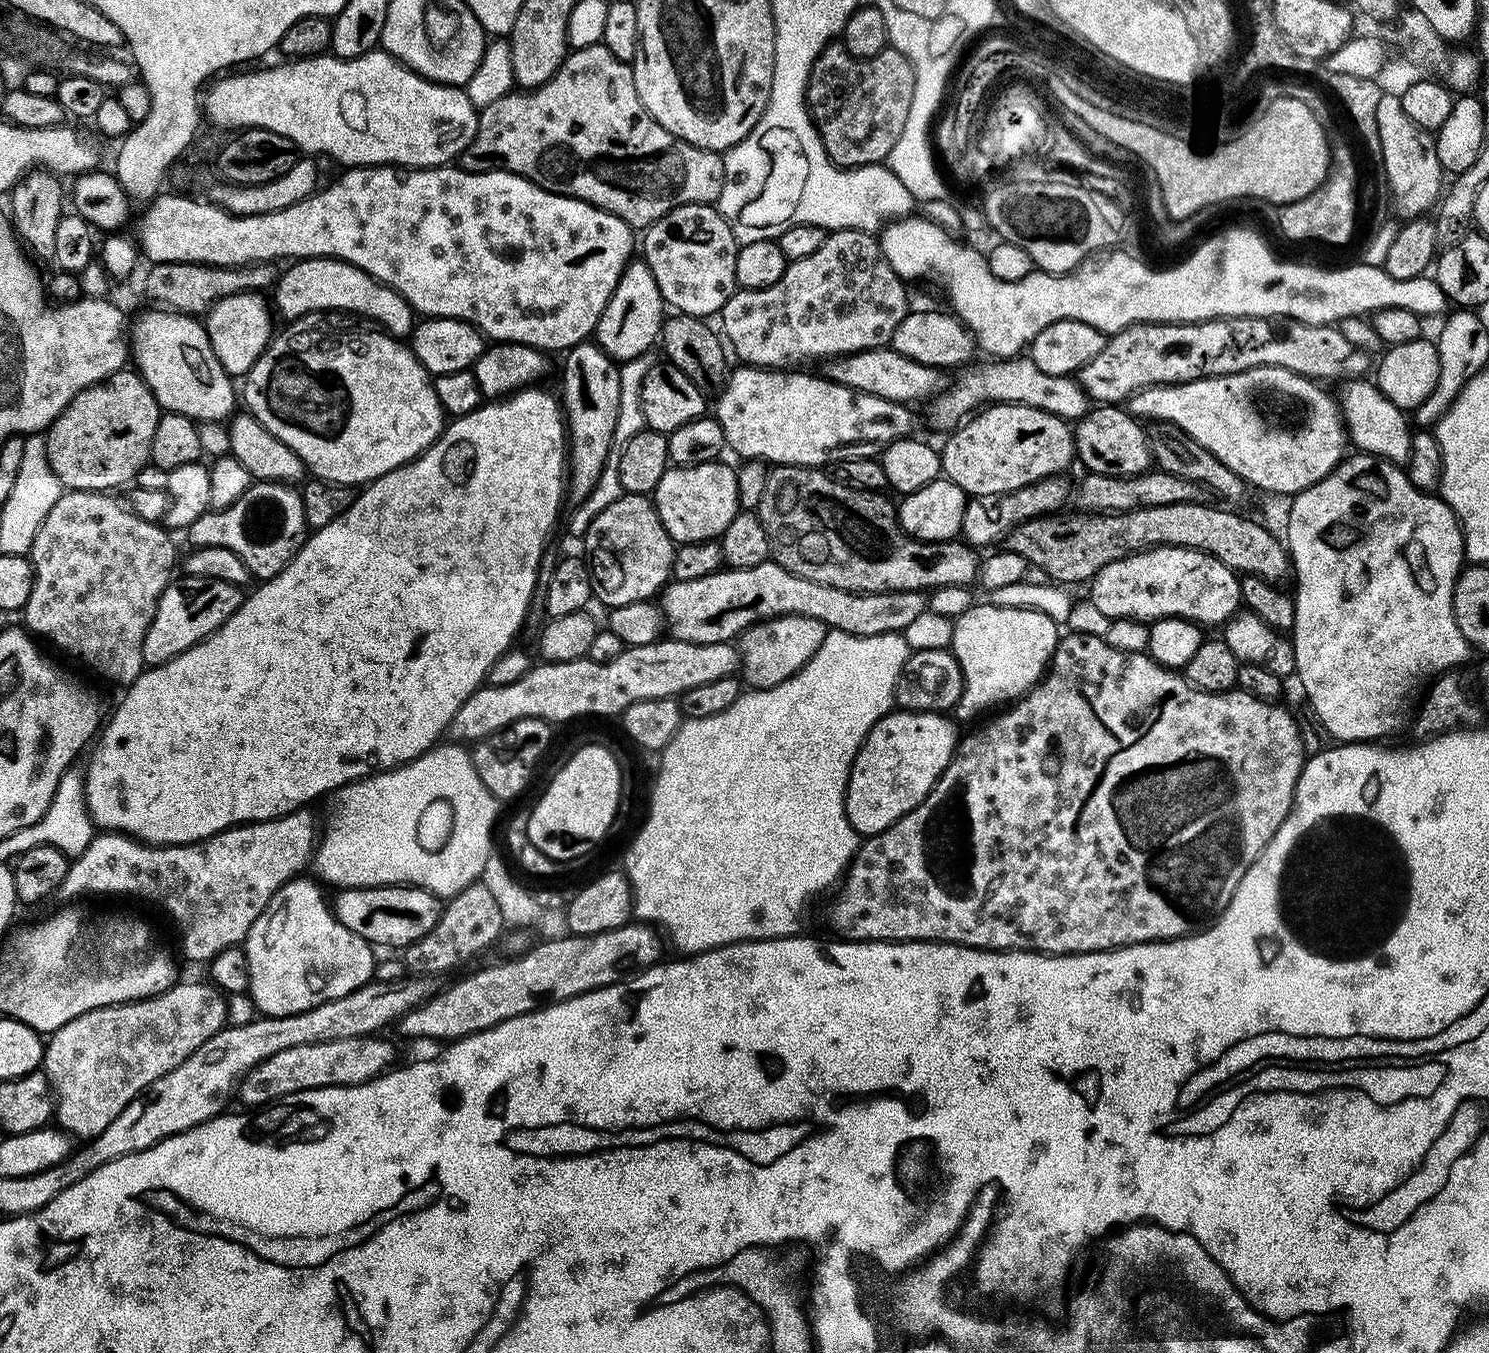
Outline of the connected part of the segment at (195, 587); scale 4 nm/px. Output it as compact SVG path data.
M184 578L184 581L169 584L167 590L156 607L154 618L150 622L150 630L146 630L146 638L142 642L142 654L145 665L165 664L178 654L190 650L198 642L202 642L210 633L218 629L238 610L244 601L245 593L241 585L230 582L218 582L214 578Z

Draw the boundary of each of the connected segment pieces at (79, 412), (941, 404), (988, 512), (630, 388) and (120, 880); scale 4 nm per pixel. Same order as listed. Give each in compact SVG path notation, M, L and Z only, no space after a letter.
M135 370L118 371L113 376L107 376L104 380L99 380L96 384L93 384L92 387L82 389L81 392L64 407L62 414L52 423L51 428L47 429L46 439L49 464L65 489L74 492L108 492L109 490L116 490L119 484L124 484L127 480L128 483L135 481L138 470L142 470L144 465L149 463L152 454L152 443L154 442L154 430L158 426L161 415L162 409L159 402L156 401L154 394L148 388L147 382L141 378L139 372Z
M992 358L987 362L989 364L973 363L965 367L957 380L953 379L948 388L927 401L928 420L934 427L955 429L977 410L990 404L1034 406L1069 422L1080 420L1090 411L1088 395L1072 376L1046 374L1046 370L1038 370L1038 366L1034 366L1031 358Z
M1067 475L1047 476L1038 482L1030 482L1030 486L1022 486L1013 492L1003 492L1000 496L971 497L964 511L960 536L963 543L972 545L977 550L983 550L987 544L996 544L1005 539L1012 529L1022 522L1033 520L1039 516L1051 516L1061 511L1060 506L1073 495L1074 488L1068 485Z
M645 354L633 360L625 360L620 364L622 402L618 406L618 427L614 429L614 442L610 446L606 466L598 478L598 486L594 486L594 490L590 490L590 494L581 504L575 505L571 509L572 517L568 520L568 532L576 539L576 542L583 541L584 536L590 530L590 522L594 522L594 518L598 518L598 514L602 514L602 510L606 510L606 506L610 506L610 502L618 502L618 498L625 495L622 490L622 482L618 479L618 458L622 458L622 450L626 446L626 442L630 442L630 438L634 438L634 434L643 432L646 427L640 395L642 394L642 382L654 363L653 357L650 357L651 355Z
M302 807L297 812L291 812L278 820L259 820L256 824L241 824L234 828L228 828L224 832L214 834L205 840L199 840L193 844L145 844L142 840L136 840L132 836L125 836L123 832L101 831L99 834L93 835L90 846L86 846L86 850L80 856L75 857L68 865L68 873L62 882L58 896L64 899L64 902L76 902L79 896L133 896L136 900L145 900L148 904L157 904L166 915L172 919L172 924L176 927L176 932L180 935L180 948L184 951L184 956L188 960L201 960L207 962L217 956L222 950L227 948L235 948L243 945L244 939L248 936L250 926L254 926L254 922L266 910L266 906L270 902L270 898L274 898L274 894L284 885L287 880L297 879L301 875L300 872L304 867L309 867L310 861L313 859L316 845L318 843L318 828L316 832L316 816L307 807Z

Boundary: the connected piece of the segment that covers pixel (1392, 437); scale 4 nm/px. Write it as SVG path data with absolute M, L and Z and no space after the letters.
M1371 379L1349 380L1338 395L1340 414L1344 417L1346 436L1349 441L1361 444L1365 453L1389 460L1392 464L1407 465L1412 445L1412 432L1408 428L1405 409L1387 400Z

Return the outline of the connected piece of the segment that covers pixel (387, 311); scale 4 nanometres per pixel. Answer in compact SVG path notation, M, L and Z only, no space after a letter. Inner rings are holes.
M309 256L289 263L274 285L275 292L275 311L292 320L288 322L299 321L296 320L299 316L308 316L311 312L357 312L360 316L377 320L380 323L377 325L383 331L397 338L411 337L412 329L418 323L402 294L378 282L370 274L358 270L358 266L345 260L332 260L328 256Z

